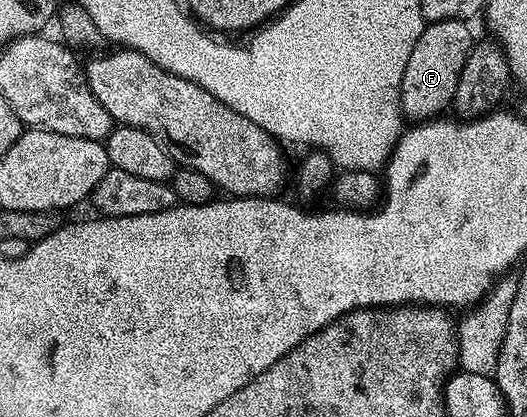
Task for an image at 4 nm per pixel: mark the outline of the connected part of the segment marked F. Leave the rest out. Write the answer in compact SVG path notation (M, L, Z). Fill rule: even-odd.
M435 20L427 23L416 46L412 46L408 66L404 68L402 114L407 121L433 120L441 117L445 113L442 111L453 105L460 74L476 43L476 37L470 33L470 26L465 20Z

